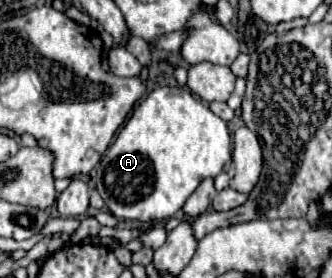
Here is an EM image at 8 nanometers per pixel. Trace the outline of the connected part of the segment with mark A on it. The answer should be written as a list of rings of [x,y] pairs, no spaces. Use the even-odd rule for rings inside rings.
[[[157,87],[135,107],[133,115],[119,131],[115,143],[103,155],[97,167],[97,191],[103,197],[107,209],[117,219],[159,223],[173,217],[203,179],[217,177],[229,159],[231,159],[231,135],[227,123],[215,113],[211,113],[211,109],[205,107],[187,89]]]

